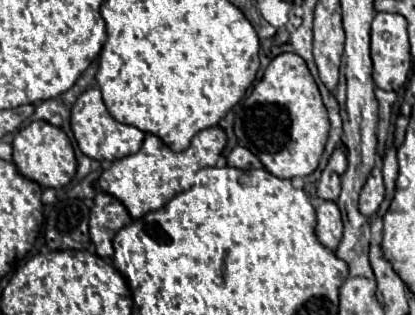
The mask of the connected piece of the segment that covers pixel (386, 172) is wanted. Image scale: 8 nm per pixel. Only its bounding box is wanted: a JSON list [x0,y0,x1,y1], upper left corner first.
[381,145,397,213]

